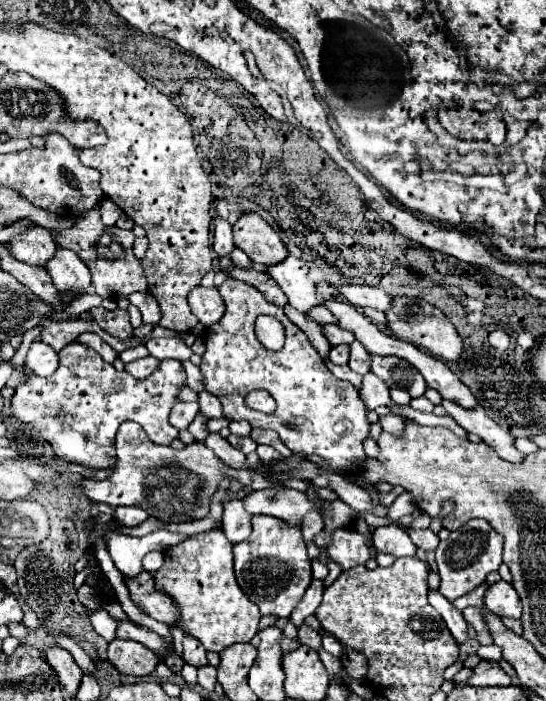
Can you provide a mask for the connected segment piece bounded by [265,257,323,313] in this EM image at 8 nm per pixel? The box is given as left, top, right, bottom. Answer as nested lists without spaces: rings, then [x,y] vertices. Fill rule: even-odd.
[[[287,257],[283,263],[279,265],[271,265],[265,267],[265,271],[279,283],[279,287],[283,289],[283,293],[287,295],[289,303],[301,311],[307,313],[313,307],[321,305],[323,301],[317,297],[317,287],[315,283],[309,279],[307,273],[307,263],[303,263],[297,257]]]

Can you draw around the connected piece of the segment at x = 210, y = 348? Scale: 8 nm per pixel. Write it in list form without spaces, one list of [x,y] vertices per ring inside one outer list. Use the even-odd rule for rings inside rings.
[[[225,279],[225,283],[219,287],[219,293],[225,301],[225,315],[219,323],[205,331],[207,351],[199,369],[203,373],[205,391],[221,401],[223,417],[231,421],[245,419],[251,423],[251,427],[275,429],[279,431],[281,441],[293,453],[319,455],[331,465],[333,471],[341,475],[361,467],[367,459],[363,451],[363,439],[369,435],[369,421],[367,409],[359,399],[357,389],[349,381],[333,377],[305,333],[285,317],[281,307],[269,303],[261,291],[237,279]],[[259,313],[273,315],[283,323],[287,335],[283,349],[269,351],[257,341],[253,325]],[[255,389],[265,389],[277,401],[273,415],[253,411],[243,403],[243,397]],[[311,415],[313,425],[307,425]]]

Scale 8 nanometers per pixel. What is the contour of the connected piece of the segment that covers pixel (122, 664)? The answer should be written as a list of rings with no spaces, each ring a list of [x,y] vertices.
[[[115,639],[109,643],[107,659],[119,673],[135,677],[151,675],[159,663],[159,657],[153,651],[145,649],[141,643],[123,639]]]

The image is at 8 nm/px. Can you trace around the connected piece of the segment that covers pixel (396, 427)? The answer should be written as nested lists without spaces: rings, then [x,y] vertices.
[[[393,413],[379,418],[383,431],[401,437],[404,431],[403,419]]]

